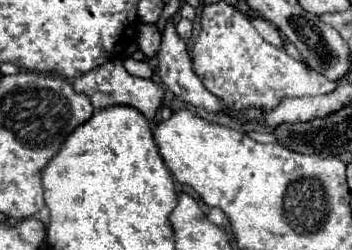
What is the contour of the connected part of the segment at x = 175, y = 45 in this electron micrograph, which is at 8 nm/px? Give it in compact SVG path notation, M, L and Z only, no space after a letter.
M167 21L163 29L163 39L159 47L159 75L163 83L185 103L191 103L193 107L205 109L209 113L221 113L223 101L211 95L201 79L195 75L191 57L187 53L187 45L179 39L175 31L175 23Z

